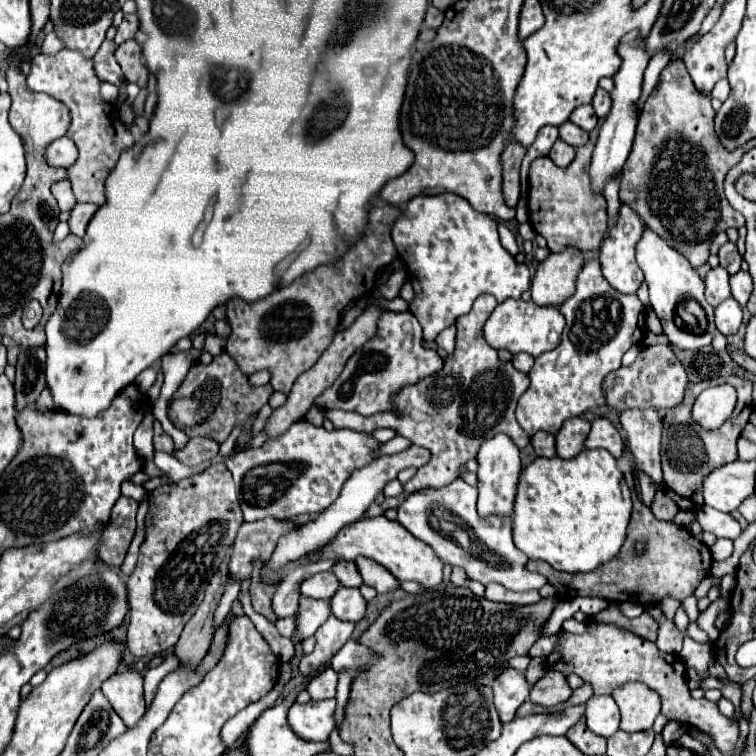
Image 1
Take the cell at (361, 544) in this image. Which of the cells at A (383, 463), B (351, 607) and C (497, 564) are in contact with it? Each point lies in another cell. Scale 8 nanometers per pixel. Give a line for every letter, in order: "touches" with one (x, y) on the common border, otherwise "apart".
A: touches (322, 545)
B: apart
C: touches (421, 540)

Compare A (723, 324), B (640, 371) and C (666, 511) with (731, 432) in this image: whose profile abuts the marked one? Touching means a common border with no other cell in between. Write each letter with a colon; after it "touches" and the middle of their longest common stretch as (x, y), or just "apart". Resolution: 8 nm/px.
A: apart
B: touches (680, 401)
C: touches (672, 499)

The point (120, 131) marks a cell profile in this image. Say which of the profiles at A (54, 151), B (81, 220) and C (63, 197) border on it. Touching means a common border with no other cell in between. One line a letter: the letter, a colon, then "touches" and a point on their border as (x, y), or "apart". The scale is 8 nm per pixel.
A: touches (76, 148)
B: touches (89, 202)
C: touches (72, 190)

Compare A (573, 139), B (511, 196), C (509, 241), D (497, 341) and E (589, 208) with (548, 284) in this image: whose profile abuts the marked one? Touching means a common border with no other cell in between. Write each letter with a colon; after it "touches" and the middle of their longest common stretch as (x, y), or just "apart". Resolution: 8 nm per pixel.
A: apart
B: apart
C: apart
D: touches (543, 305)
E: touches (571, 247)

